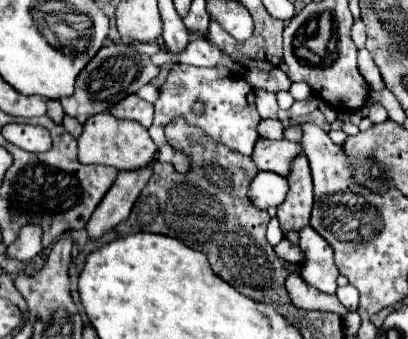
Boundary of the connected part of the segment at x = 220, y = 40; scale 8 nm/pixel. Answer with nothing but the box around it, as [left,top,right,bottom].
[207,21,231,49]

